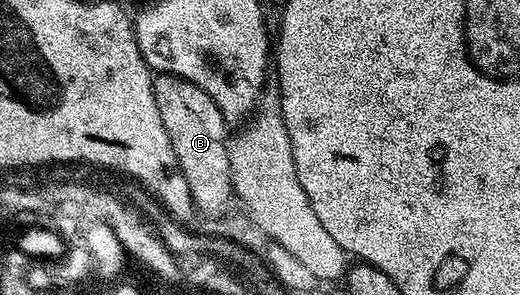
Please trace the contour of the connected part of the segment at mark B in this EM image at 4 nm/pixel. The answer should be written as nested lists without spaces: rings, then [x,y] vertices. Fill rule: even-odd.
[[[153,75],[152,93],[154,102],[158,102],[162,126],[166,126],[166,134],[170,134],[170,146],[174,146],[178,166],[190,186],[193,205],[199,211],[201,208],[208,216],[216,216],[219,212],[226,211],[228,203],[234,200],[234,193],[228,157],[230,128],[222,110],[214,102],[214,98],[206,94],[206,90],[177,76]]]

